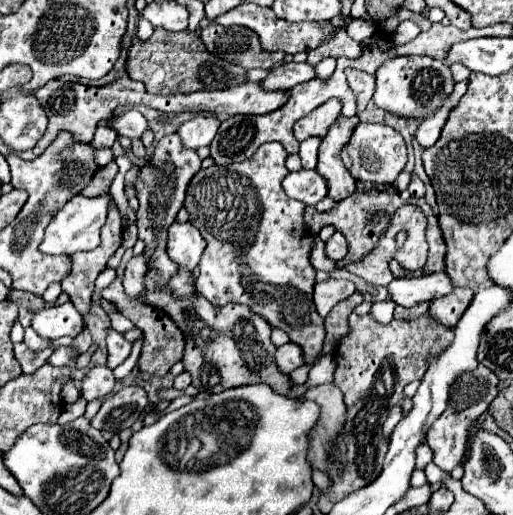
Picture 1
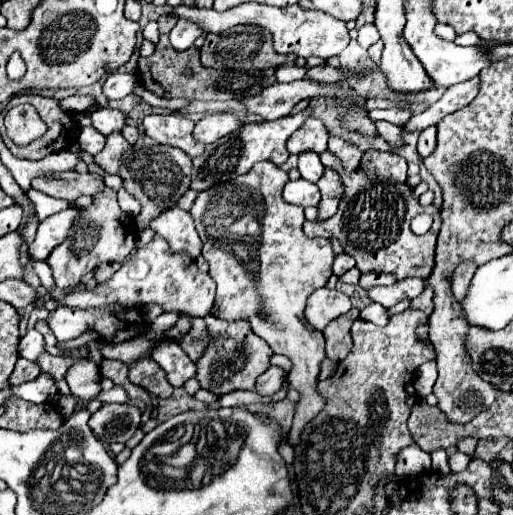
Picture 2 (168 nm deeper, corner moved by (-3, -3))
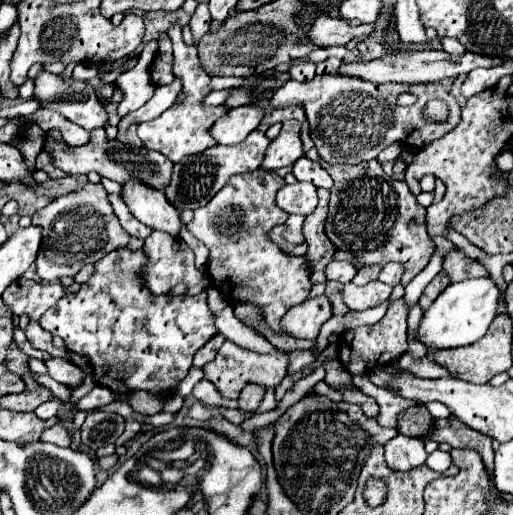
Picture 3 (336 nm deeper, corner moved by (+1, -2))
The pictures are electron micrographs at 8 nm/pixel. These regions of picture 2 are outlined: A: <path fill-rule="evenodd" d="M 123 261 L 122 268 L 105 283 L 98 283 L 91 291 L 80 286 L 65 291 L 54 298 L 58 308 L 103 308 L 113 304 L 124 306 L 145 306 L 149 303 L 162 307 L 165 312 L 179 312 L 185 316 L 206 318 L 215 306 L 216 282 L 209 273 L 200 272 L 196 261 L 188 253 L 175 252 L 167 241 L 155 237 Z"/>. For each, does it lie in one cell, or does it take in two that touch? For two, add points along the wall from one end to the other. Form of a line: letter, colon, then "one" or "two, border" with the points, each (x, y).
A: one

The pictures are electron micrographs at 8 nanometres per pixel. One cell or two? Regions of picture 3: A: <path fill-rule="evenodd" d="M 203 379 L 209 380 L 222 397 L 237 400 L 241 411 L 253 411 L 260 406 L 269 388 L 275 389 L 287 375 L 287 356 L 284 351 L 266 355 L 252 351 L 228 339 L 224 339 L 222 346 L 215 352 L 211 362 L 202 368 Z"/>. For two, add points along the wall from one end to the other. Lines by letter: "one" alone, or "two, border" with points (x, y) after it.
A: two, border (269, 387), (250, 381), (244, 385), (239, 396), (236, 398)

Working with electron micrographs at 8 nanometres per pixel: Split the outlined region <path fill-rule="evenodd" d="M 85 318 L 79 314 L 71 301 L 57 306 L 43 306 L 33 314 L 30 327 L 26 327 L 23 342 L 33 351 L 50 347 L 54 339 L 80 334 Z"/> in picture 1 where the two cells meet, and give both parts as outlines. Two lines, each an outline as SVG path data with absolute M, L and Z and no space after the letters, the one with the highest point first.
M71 301L57 306L43 306L33 314L30 328L42 338L58 339L62 336L80 334L85 326L85 318L79 314Z
M26 327L25 335L23 336L23 342L28 349L33 351L43 350L47 347L50 347L52 344L52 339L49 338L42 338L39 334L35 333L35 330L30 327Z

